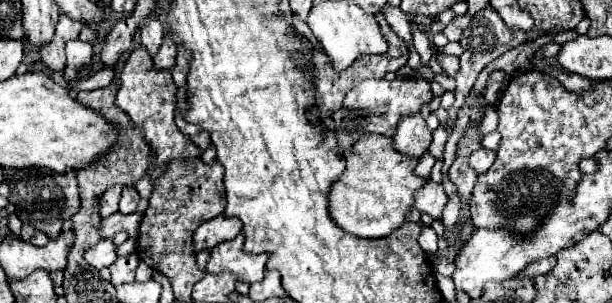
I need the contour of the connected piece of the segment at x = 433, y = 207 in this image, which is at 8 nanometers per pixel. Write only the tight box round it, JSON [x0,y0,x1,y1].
[415,179,447,219]

